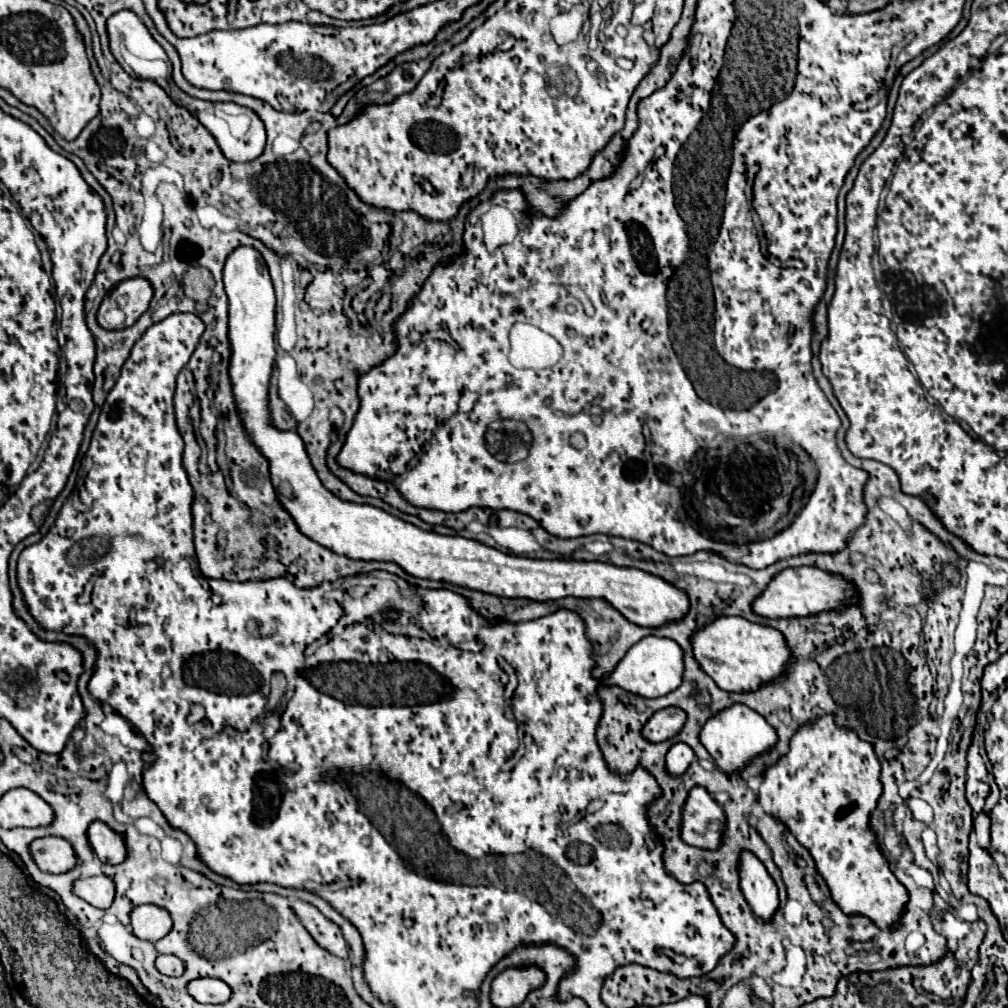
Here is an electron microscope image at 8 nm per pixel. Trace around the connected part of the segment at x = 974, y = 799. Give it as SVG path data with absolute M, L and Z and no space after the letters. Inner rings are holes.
M980 724L976 728L976 740L972 741L967 752L967 772L966 772L966 799L968 804L972 806L972 816L976 818L982 808L984 808L984 800L990 794L990 786L988 786L988 770L984 766L984 760L980 756L980 748L978 748L978 736L982 732Z

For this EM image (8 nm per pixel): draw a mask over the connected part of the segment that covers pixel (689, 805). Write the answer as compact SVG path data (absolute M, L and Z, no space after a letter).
M700 786L692 788L684 806L682 806L682 824L680 838L698 848L714 850L720 846L724 832L724 810L716 800Z

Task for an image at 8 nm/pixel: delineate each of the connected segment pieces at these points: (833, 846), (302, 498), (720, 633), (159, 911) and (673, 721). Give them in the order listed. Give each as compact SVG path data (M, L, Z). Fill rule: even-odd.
M822 716L804 724L804 728L792 736L788 752L780 756L774 766L764 770L764 780L758 790L758 806L768 816L780 820L780 824L784 824L788 832L808 848L816 862L816 870L828 884L832 900L844 914L868 916L878 928L896 928L908 904L908 890L890 870L890 862L882 854L876 832L870 826L870 814L876 810L878 798L882 796L880 772L882 766L872 744L860 740L856 732L840 728L836 716Z
M240 246L236 248L226 264L224 264L224 288L230 300L230 346L232 346L232 358L230 358L230 378L234 386L234 398L238 412L242 416L242 422L252 438L252 442L258 446L258 450L268 458L270 462L270 476L274 490L282 502L282 506L290 512L300 532L304 532L308 538L316 540L324 548L344 554L352 560L378 560L378 562L394 562L404 572L416 578L428 578L438 582L448 582L454 586L480 590L484 594L494 594L502 598L528 598L534 602L548 602L548 600L560 600L568 596L576 598L602 598L612 604L626 620L638 624L638 626L662 626L670 620L678 620L688 612L688 596L674 588L672 584L664 582L658 576L652 576L648 572L642 572L638 568L620 568L614 564L602 564L602 562L574 562L574 560L532 560L516 554L504 554L492 546L486 546L476 540L466 540L460 536L442 536L436 532L424 532L418 526L404 522L376 506L368 504L354 504L344 502L336 498L332 492L328 492L320 478L316 476L316 470L312 468L308 454L304 450L304 442L296 432L280 432L274 426L270 426L268 416L268 386L270 386L270 374L272 364L276 358L274 350L274 288L268 274L268 266L264 264L264 258L260 252L252 246Z
M720 616L704 624L692 634L690 646L702 672L728 692L748 692L760 688L764 682L782 674L784 664L790 658L790 648L778 630L748 622L740 616Z
M154 904L136 906L130 918L132 918L134 934L142 940L154 942L164 938L172 930L172 918L168 916L168 912L164 912L164 908Z
M662 708L652 714L652 718L644 724L642 736L648 742L664 742L672 736L676 736L686 720L684 710L680 708Z

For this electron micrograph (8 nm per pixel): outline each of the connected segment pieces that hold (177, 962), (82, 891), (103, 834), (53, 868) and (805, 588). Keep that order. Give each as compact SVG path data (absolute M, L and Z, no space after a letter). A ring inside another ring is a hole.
M172 954L158 956L156 968L166 976L182 976L184 974L184 962L178 956L172 956Z
M100 874L100 876L76 880L74 892L96 908L110 908L116 894L116 886L112 884L112 880L108 880L108 876Z
M104 822L90 824L88 840L104 864L122 864L124 856L128 856L128 848L124 848L124 836L120 836L120 832L112 832L112 828L108 828Z
M44 836L34 840L30 844L30 852L44 872L64 874L76 866L76 852L72 844L60 836Z
M800 566L778 572L760 592L760 596L756 596L756 600L752 602L752 610L764 618L794 618L794 616L818 614L824 610L836 610L846 606L848 602L856 602L856 590L852 584L820 568Z

